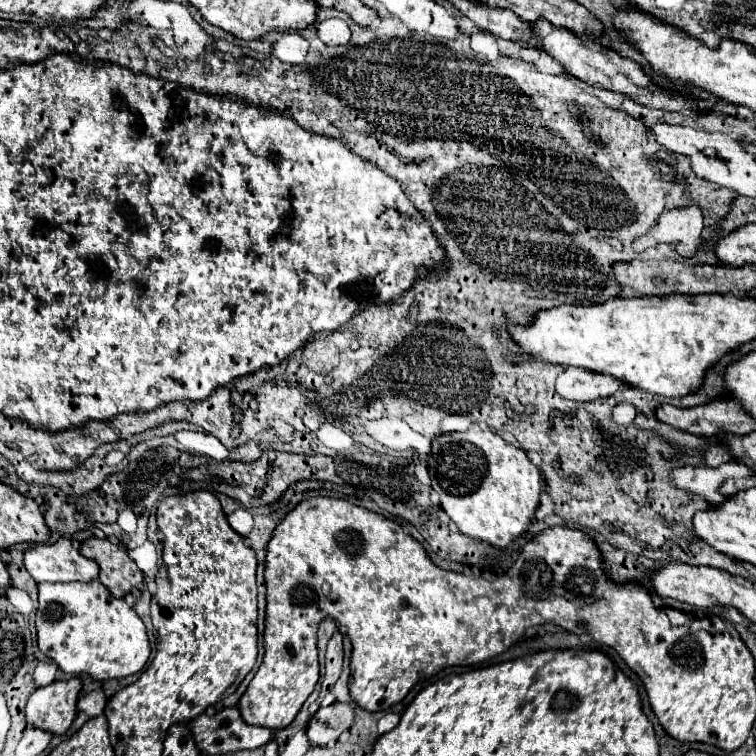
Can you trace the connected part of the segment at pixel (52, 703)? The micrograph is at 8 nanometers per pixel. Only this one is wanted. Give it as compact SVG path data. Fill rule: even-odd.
M80 679L54 681L34 691L26 703L26 721L32 727L64 735L76 719L76 703L80 695Z

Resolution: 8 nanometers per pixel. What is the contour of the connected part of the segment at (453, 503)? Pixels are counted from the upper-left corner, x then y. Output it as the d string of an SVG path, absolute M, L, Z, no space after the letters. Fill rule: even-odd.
M478 425L464 433L436 437L428 457L428 471L432 475L432 489L440 495L440 507L458 529L494 547L506 547L528 531L544 493L540 469L528 455L514 445L506 445L494 431L480 429Z

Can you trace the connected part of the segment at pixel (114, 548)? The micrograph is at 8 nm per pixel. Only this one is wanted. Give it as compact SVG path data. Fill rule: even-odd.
M90 537L80 545L80 553L84 557L94 559L100 565L98 581L114 597L124 597L134 587L138 587L144 579L142 571L128 557L128 553L118 545L112 545L108 539Z

